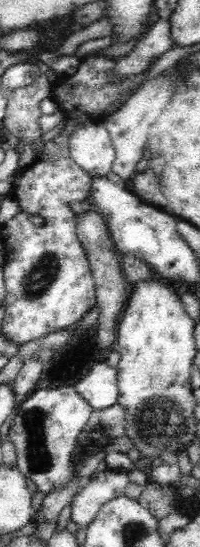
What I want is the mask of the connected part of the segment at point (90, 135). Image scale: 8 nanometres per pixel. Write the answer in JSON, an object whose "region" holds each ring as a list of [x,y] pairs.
{"region":[[[102,123],[83,124],[69,138],[71,156],[91,177],[107,175],[116,159],[112,139]]]}

